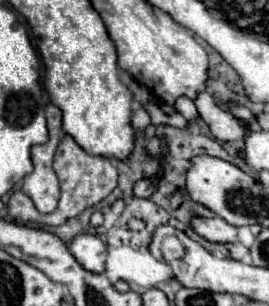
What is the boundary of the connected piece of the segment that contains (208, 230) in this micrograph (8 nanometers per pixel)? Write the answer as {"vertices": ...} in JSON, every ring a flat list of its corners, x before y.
{"vertices":[[195,216,191,226,199,236,203,236,205,240,215,242,215,244,233,244,239,240,237,228,219,216,215,216,215,218,197,218]]}

